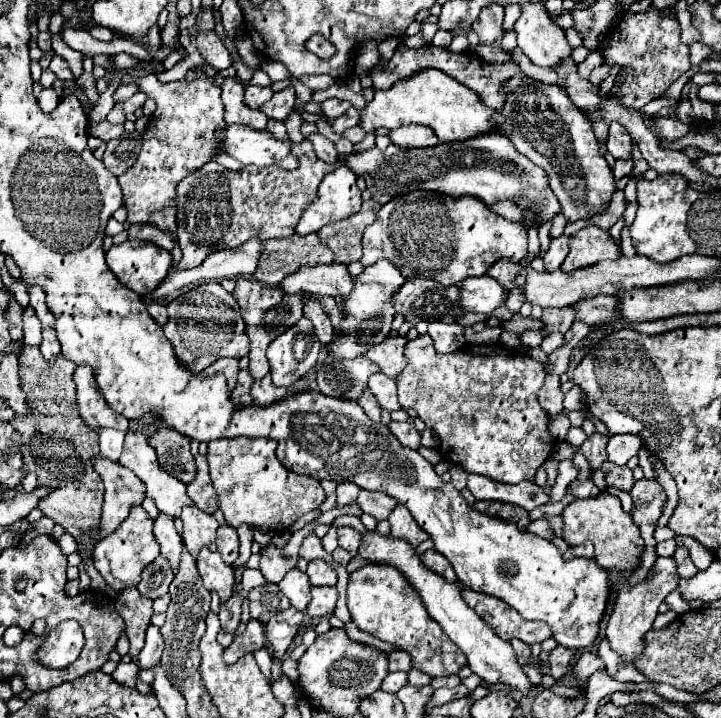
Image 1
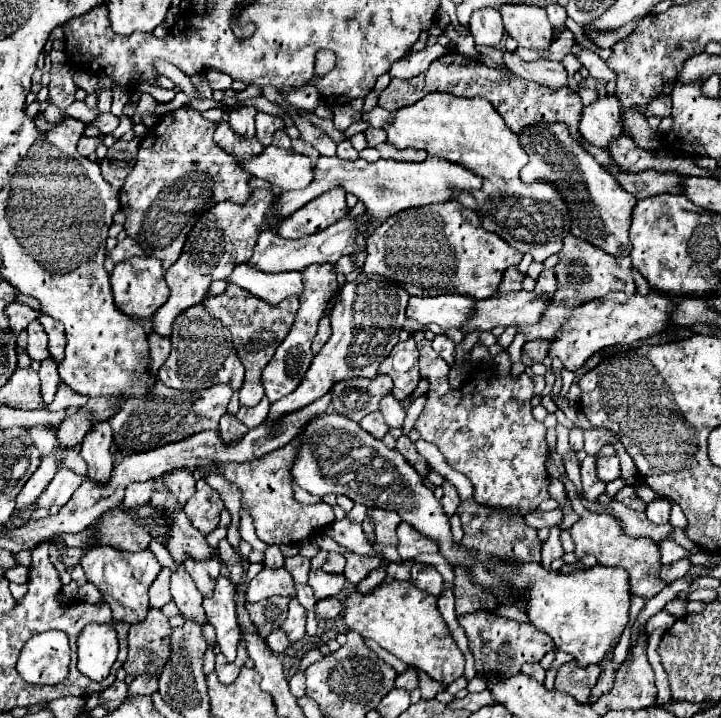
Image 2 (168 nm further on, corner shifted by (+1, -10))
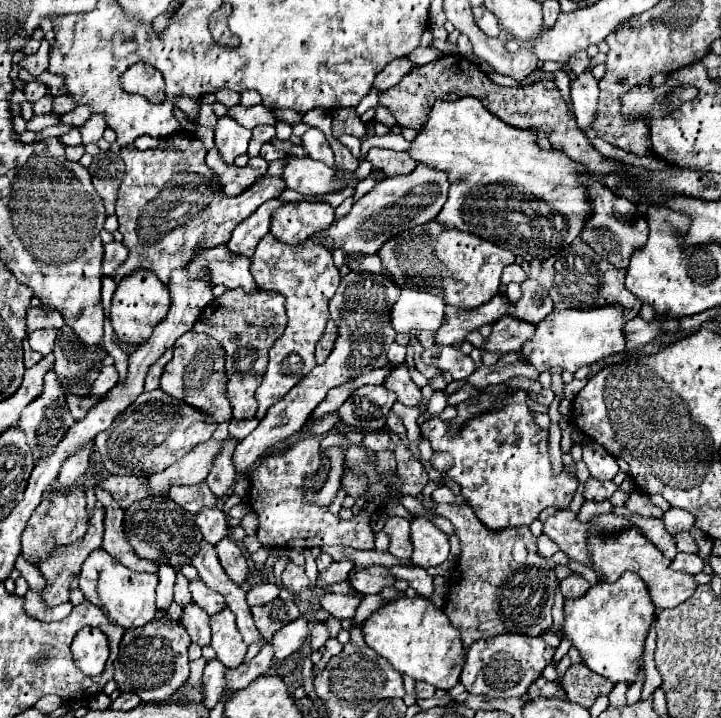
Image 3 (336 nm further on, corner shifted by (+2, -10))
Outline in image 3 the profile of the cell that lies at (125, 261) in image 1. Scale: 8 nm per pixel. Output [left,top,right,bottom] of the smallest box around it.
[110,270,170,344]

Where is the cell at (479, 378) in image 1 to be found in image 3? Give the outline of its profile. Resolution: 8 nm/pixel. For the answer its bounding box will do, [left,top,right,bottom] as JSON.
[420,390,578,530]

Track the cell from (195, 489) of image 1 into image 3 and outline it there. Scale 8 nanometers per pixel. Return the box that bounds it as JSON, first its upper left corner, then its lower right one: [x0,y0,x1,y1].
[196,508,228,546]

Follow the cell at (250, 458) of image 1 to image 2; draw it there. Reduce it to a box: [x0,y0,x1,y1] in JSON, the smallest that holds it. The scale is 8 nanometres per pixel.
[217,440,333,544]

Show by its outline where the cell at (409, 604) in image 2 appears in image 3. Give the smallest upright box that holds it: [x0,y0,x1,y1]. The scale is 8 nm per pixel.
[362,596,464,690]

